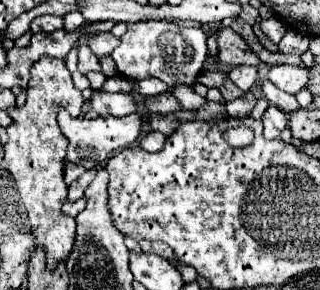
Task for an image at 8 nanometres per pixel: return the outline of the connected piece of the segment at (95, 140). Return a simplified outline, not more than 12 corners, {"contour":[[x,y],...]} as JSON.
{"contour":[[58,108],[66,159],[100,167],[142,135],[142,115],[72,119]]}

